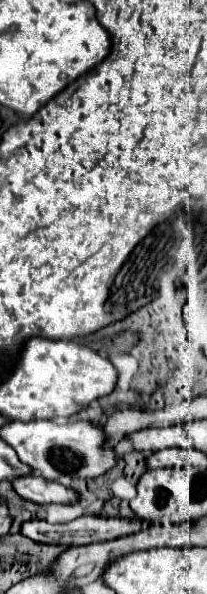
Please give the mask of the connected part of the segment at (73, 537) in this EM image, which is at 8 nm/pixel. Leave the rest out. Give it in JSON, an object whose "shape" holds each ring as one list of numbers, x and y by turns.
{"shape":[[82,516,66,524,50,524,46,520,30,520,22,524,22,534,30,540,42,544,66,544,84,546,94,542,114,540,132,532,142,530,146,524,140,520,124,518,102,518,102,516]]}

